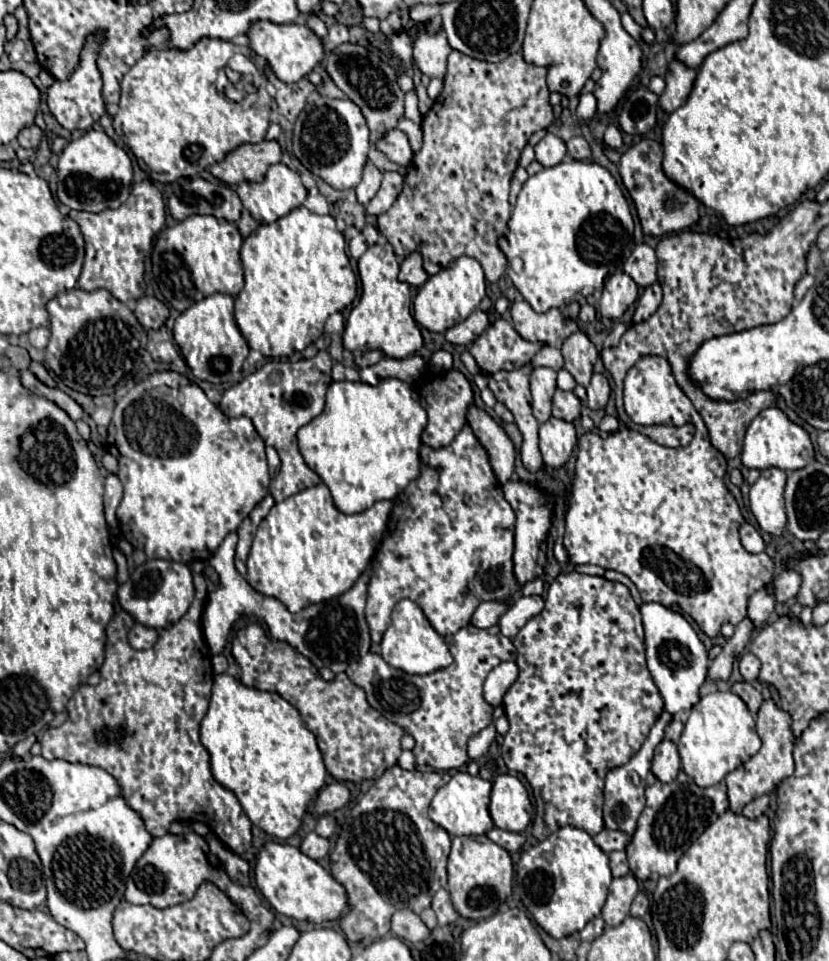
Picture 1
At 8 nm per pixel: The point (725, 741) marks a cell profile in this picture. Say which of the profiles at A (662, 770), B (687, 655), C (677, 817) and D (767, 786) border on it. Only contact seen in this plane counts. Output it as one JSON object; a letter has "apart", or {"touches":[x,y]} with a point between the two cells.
{"A":{"touches":[679,756]},"B":{"touches":[694,705]},"C":{"touches":[696,783]},"D":{"touches":[752,755]}}

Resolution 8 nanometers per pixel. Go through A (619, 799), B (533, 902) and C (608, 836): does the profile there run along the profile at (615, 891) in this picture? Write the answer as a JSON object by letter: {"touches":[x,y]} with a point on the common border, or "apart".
{"A":"apart","B":{"touches":[606,897]},"C":"apart"}

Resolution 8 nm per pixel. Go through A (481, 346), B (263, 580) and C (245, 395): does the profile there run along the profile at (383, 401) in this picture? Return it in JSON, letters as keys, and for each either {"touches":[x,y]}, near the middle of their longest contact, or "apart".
{"A":"apart","B":{"touches":[338,508]},"C":{"touches":[306,424]}}

